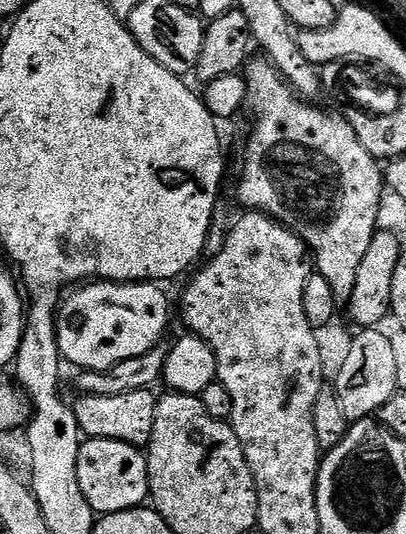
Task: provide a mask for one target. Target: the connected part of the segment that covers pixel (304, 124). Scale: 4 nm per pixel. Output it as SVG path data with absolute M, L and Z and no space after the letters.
M248 61L245 67L246 109L249 114L251 110L256 122L243 154L239 202L248 211L267 214L274 222L293 231L311 251L314 269L329 280L329 288L333 288L336 298L350 299L357 268L361 268L361 260L365 260L365 252L369 252L369 244L377 233L379 206L385 195L384 171L377 159L361 148L357 132L353 132L346 118L304 100L269 61L255 61Z

